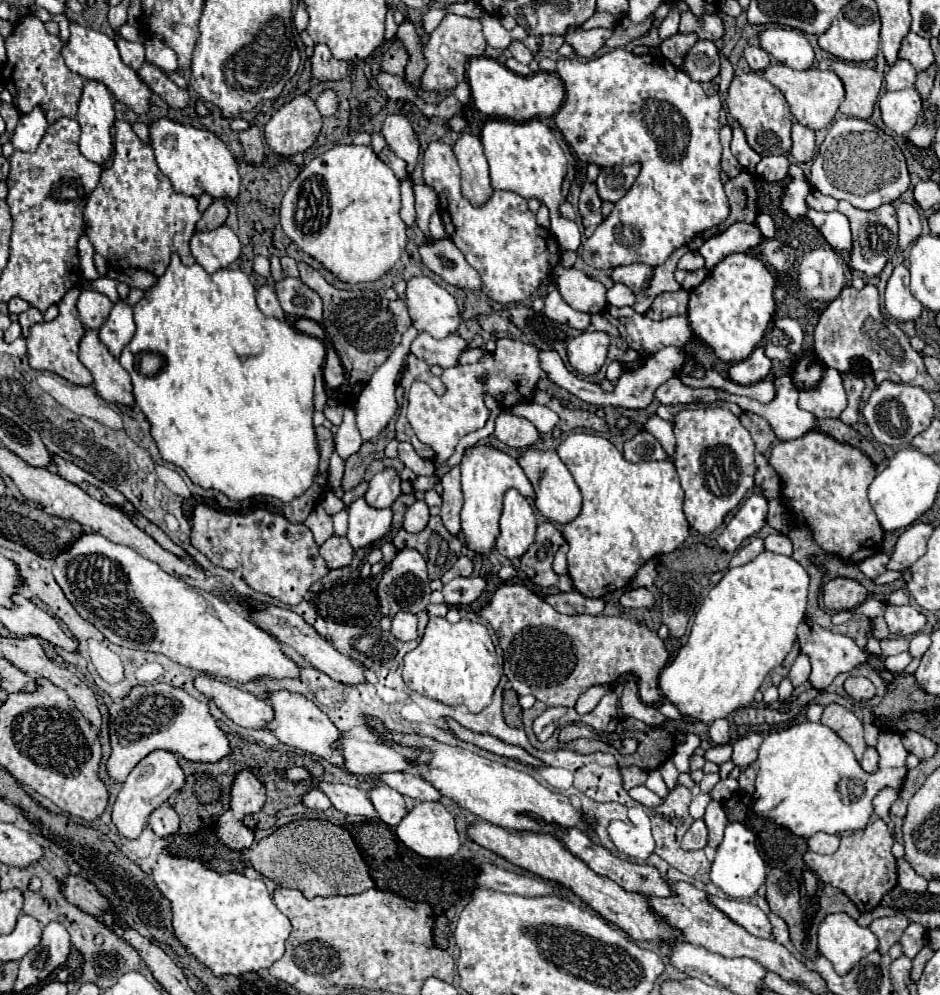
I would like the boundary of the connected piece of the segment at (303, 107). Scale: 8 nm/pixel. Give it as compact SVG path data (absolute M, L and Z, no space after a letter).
M298 95L282 105L266 123L264 137L278 155L304 153L322 129L322 115L308 95Z

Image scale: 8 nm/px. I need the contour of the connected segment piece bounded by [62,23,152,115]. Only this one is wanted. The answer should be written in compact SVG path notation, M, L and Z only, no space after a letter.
M72 23L70 25L70 43L64 45L62 55L64 55L64 61L66 61L68 69L72 69L74 73L78 73L80 77L84 77L88 81L104 83L108 87L108 91L120 103L130 107L136 115L144 115L144 113L150 111L152 89L138 77L138 73L134 69L130 69L126 63L122 63L118 47L116 47L116 43L108 35Z

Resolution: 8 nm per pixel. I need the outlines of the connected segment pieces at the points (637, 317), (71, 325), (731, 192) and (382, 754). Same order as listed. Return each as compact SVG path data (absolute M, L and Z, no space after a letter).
M608 305L604 317L608 317L610 323L618 325L620 335L626 339L630 349L646 357L668 345L682 349L692 339L686 315L676 315L664 321L652 321L646 315L636 313L632 307Z
M74 287L70 289L64 299L58 303L58 317L50 323L40 323L34 325L30 331L30 337L26 339L28 343L28 359L30 359L30 367L32 369L40 369L40 371L52 371L60 377L64 377L70 383L76 385L92 385L92 373L78 361L78 343L84 335L84 325L80 323L78 311L76 311L76 299L80 295L80 289Z
M742 171L738 177L734 179L728 179L724 183L724 191L726 191L726 197L728 197L728 203L730 203L730 215L724 223L712 227L712 229L706 229L700 237L702 239L708 239L716 233L722 233L726 231L730 225L738 223L738 221L744 221L744 223L754 223L756 219L756 189L754 189L754 179Z
M342 735L340 741L336 741L336 747L342 749L344 769L362 777L406 771L412 765L404 749L390 747L380 741L360 741L350 735Z

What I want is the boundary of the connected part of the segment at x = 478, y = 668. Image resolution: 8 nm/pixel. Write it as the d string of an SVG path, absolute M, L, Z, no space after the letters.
M430 617L420 645L404 657L402 677L412 691L424 697L452 707L464 705L470 713L480 713L492 701L492 693L500 681L500 667L488 629L482 623L468 619L448 623L442 617Z

